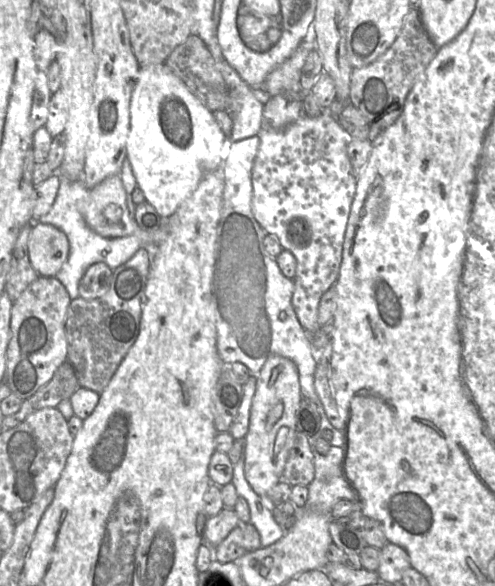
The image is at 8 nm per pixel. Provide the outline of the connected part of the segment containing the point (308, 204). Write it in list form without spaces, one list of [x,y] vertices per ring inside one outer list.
[[[324,111],[316,117],[302,116],[281,130],[262,126],[257,136],[259,145],[251,174],[253,213],[266,233],[276,235],[281,247],[289,250],[296,259],[292,305],[299,323],[312,341],[312,336],[320,328],[320,299],[336,284],[339,275],[347,221],[356,192],[357,179],[347,154],[349,137],[336,119]]]

